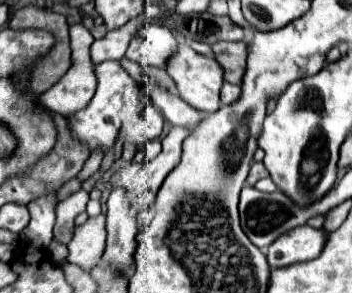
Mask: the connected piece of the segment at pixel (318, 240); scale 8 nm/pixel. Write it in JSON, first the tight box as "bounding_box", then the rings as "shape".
{"bounding_box":[267,225,327,269],"shape":[[[299,225],[281,237],[277,237],[269,247],[267,247],[267,261],[271,269],[275,267],[289,267],[293,263],[309,261],[319,255],[323,249],[327,233],[321,229],[313,229],[309,225]]]}

